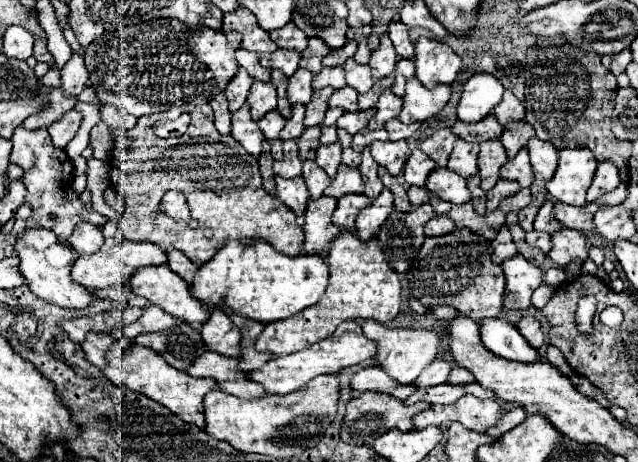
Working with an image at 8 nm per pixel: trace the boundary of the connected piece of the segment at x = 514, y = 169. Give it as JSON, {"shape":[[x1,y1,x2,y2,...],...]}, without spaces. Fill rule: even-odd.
{"shape":[[522,148,512,160,508,160,502,166,500,176,508,178,508,180,516,180,522,188,528,188,532,184,532,180,534,180,534,174,532,174,530,162,528,162,528,150]]}

